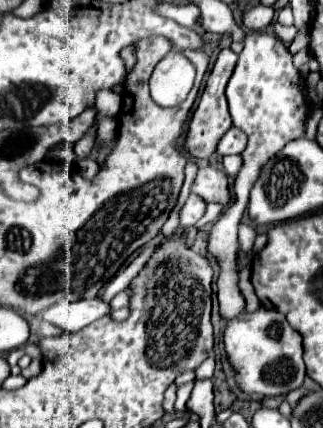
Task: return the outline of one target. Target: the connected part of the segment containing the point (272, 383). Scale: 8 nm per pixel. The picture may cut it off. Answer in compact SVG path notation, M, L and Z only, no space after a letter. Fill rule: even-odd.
M258 309L254 313L244 313L232 319L224 331L224 345L228 353L228 363L234 367L240 389L256 395L282 395L294 391L302 385L306 377L306 367L302 361L302 337L296 329L290 327L286 317L274 309Z

